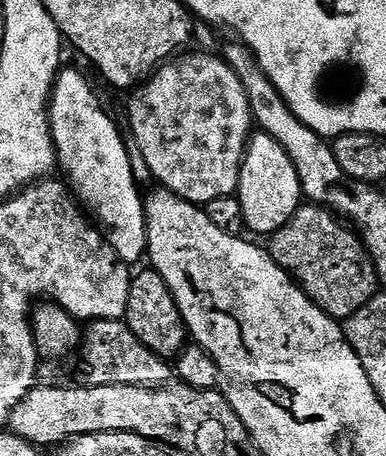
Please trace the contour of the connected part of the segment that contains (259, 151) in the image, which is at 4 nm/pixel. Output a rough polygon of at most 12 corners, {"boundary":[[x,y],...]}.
{"boundary":[[256,133],[240,166],[245,228],[270,237],[302,206],[294,161]]}

